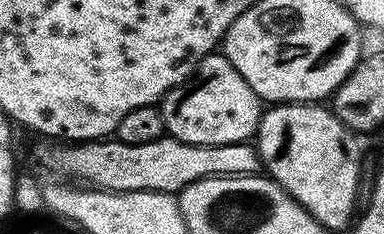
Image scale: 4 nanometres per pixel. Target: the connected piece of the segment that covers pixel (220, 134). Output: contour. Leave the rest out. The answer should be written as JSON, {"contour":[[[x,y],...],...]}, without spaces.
{"contour":[[[222,53],[206,55],[199,62],[190,82],[182,87],[174,87],[161,100],[161,110],[167,126],[166,134],[170,138],[180,139],[193,145],[229,145],[230,143],[248,142],[258,132],[259,118],[264,112],[259,95],[253,93],[253,89],[249,89],[249,81],[245,81],[245,77],[241,77],[241,73],[233,69],[227,56]]]}

